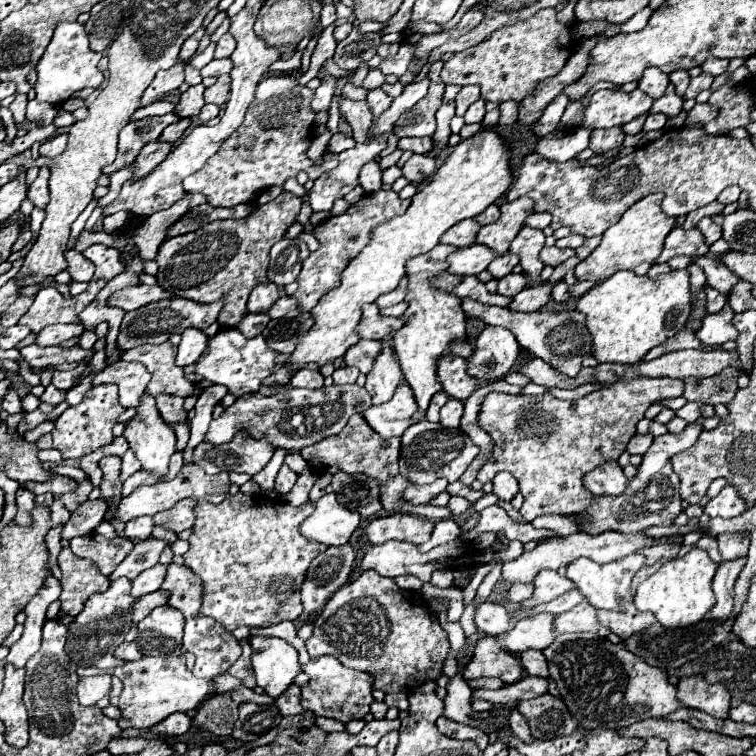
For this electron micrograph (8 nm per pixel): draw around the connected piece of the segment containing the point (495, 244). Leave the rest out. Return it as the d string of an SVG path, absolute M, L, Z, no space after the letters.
M519 198L513 202L505 202L501 206L501 218L479 230L477 244L491 246L497 252L507 252L509 244L513 242L517 232L523 228L531 212L533 212L533 200Z

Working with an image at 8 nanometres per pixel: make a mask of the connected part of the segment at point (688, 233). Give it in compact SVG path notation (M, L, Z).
M675 226L665 238L665 248L657 258L657 262L667 262L669 258L681 256L681 254L697 258L697 256L705 256L707 252L709 252L709 244L705 242L703 234L697 228L685 230L681 226Z

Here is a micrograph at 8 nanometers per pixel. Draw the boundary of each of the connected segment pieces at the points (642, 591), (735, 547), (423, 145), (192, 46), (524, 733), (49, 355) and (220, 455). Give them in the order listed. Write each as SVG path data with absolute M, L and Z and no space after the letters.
M693 548L683 558L673 558L659 572L639 584L635 594L635 606L639 610L649 610L665 628L687 628L705 620L707 612L715 604L715 594L711 592L711 580L715 576L717 564L701 548Z
M725 532L717 536L719 540L719 554L721 554L721 564L733 562L737 558L747 556L747 548L750 544L749 532L730 533Z
M399 138L397 144L401 150L411 150L415 154L427 154L433 148L431 138Z
M201 26L185 44L183 44L183 48L181 48L181 54L179 54L179 58L181 60L189 60L193 54L195 54L195 50L197 50L197 44L199 44L199 40L203 38L203 34L205 34L205 28Z
M517 710L511 712L511 716L509 716L509 726L511 726L513 734L519 736L523 742L531 742L531 740L533 740L531 734L529 734L529 724L527 724L527 720L525 720Z
M33 342L25 348L21 348L21 356L33 368L59 366L63 362L81 362L93 354L95 354L93 348L85 350L79 344L75 344L71 348L63 348L63 346L39 346L37 342Z
M235 434L235 440L227 444L207 444L201 442L193 450L193 462L201 466L207 474L217 472L241 472L241 474L257 474L271 460L273 446L267 440L253 440Z

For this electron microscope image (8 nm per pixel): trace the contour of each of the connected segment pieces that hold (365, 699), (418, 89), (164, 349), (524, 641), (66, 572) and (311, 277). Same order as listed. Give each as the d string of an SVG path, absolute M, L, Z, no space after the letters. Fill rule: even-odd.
M317 656L303 664L303 672L309 676L307 688L301 688L301 706L315 716L335 718L341 722L349 722L355 718L363 718L369 712L373 702L373 676L367 676L359 670L349 670L335 656Z
M425 76L423 80L419 80L419 82L413 82L413 84L405 86L405 90L401 92L401 96L393 98L391 106L371 124L371 138L373 138L373 140L369 140L369 142L365 142L365 144L355 144L355 148L345 150L345 152L339 152L339 166L333 168L333 170L329 170L329 172L325 172L323 176L319 176L319 178L315 180L315 186L309 190L309 202L311 202L313 212L331 210L331 206L333 206L333 202L335 202L337 198L343 198L347 192L351 192L351 190L359 184L359 172L361 172L361 168L363 168L367 162L379 158L379 154L387 148L387 136L393 134L393 128L395 128L395 122L399 120L399 116L401 116L405 110L413 108L413 106L427 94L427 88L429 88L429 78L427 78L427 76Z
M171 342L163 344L143 344L133 350L127 350L121 360L125 362L141 362L151 372L151 380L147 384L147 392L157 396L159 392L175 394L175 396L191 396L195 384L185 380L183 368L175 366L175 348Z
M537 614L519 620L515 628L503 638L503 648L511 654L521 654L529 648L543 650L553 642L553 614Z
M65 546L59 554L59 568L63 572L61 586L63 592L59 596L61 610L65 614L77 616L85 604L85 600L97 592L105 592L109 588L109 580L95 568L91 560L83 560Z
M377 190L373 194L365 194L357 204L351 204L347 212L341 216L331 216L327 222L319 224L315 228L315 238L321 242L321 248L317 252L311 252L309 258L303 262L303 270L297 278L299 282L299 304L303 310L315 308L315 304L325 296L331 288L337 288L341 284L341 272L347 268L347 264L369 244L373 236L373 228L379 224L391 220L397 214L403 214L409 208L411 200L401 200L393 190Z

